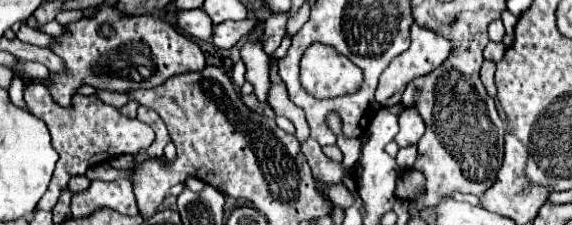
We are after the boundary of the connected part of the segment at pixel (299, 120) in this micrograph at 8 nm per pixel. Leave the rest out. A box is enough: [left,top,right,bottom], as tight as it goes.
[268,60,308,141]

